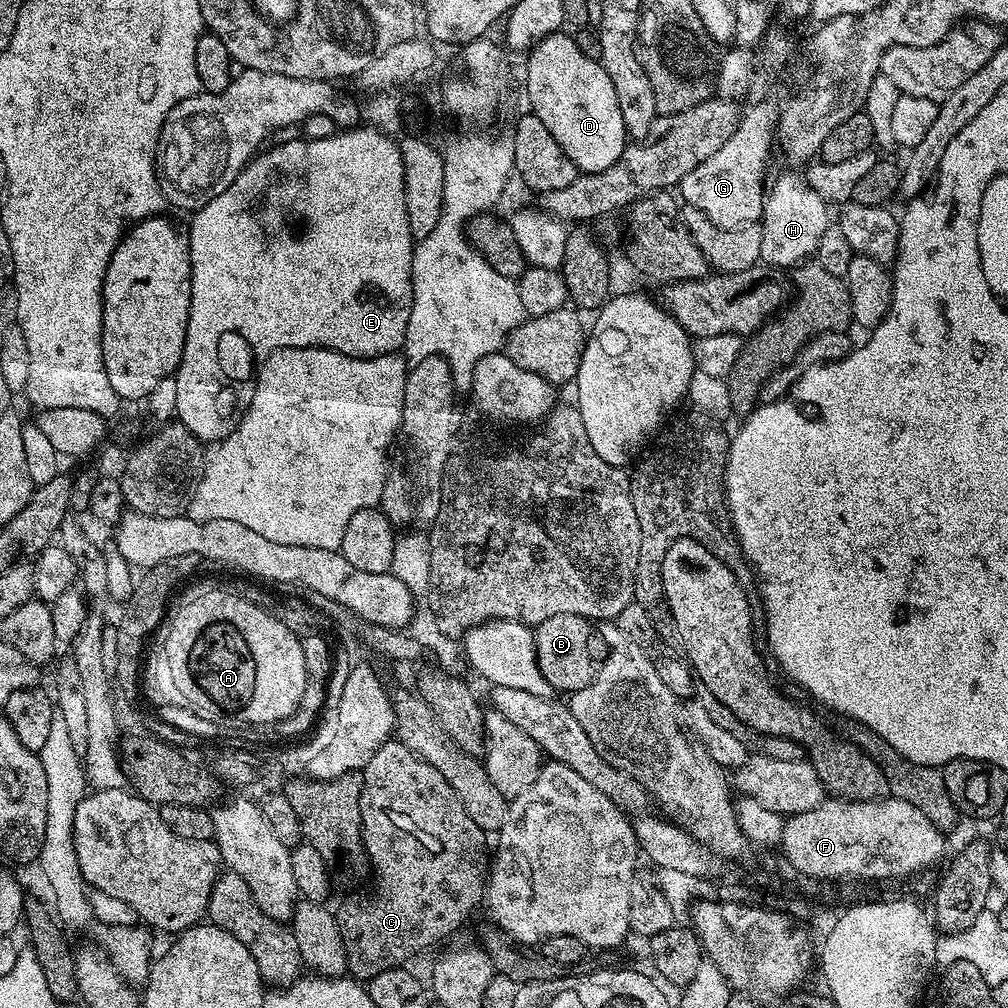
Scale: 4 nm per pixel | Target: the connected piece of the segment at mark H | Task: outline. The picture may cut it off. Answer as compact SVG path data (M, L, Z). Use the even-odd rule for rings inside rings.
M784 172L773 184L771 181L764 197L761 261L769 269L772 267L792 270L815 257L818 242L830 227L828 211L829 205L810 187L801 173L799 176L796 172Z

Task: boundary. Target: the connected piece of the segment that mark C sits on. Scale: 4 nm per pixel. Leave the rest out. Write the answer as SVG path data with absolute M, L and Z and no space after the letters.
M388 739L364 764L362 775L360 835L364 837L370 872L376 875L376 893L369 900L348 900L334 913L345 947L347 971L357 981L367 982L386 970L407 965L411 956L459 930L468 914L485 899L490 856L484 853L485 829L466 814L458 794L450 790L450 782L430 762L406 750L399 740Z

